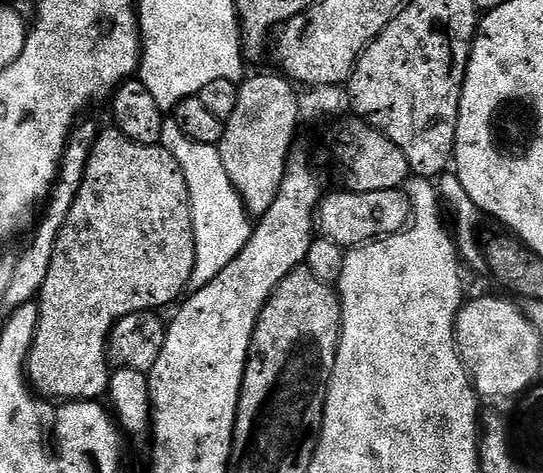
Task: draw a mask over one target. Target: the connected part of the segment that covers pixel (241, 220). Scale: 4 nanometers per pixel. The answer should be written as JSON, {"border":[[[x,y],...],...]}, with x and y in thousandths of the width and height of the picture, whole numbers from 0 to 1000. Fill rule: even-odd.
{"border":[[[320,254],[304,256],[293,307],[328,338],[328,355],[335,355],[335,372],[343,372],[361,552],[344,611],[370,613],[394,592],[394,584],[401,584],[401,575],[409,575],[409,567],[416,567],[416,558],[424,558],[424,550],[442,539],[446,524],[453,524],[468,469],[424,372],[416,372],[416,347],[409,347],[400,311],[350,296]]]}

